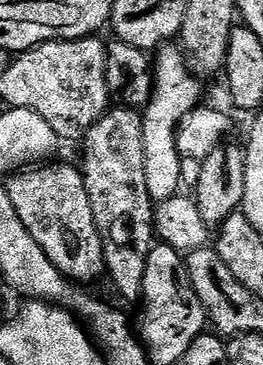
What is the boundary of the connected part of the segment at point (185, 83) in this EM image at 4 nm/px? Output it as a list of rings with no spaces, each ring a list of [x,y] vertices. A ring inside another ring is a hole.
[[[165,45],[155,52],[151,95],[147,106],[142,111],[144,117],[144,172],[148,192],[153,201],[169,199],[181,190],[180,161],[182,156],[176,147],[176,129],[181,119],[201,106],[199,82],[201,83],[201,80],[194,74],[179,46]]]

